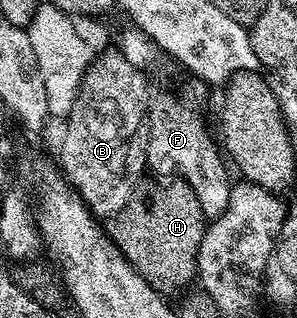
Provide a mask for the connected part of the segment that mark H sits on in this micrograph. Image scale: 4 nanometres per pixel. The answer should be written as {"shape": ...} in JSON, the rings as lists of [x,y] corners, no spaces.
{"shape":[[[165,183],[168,184],[154,188],[145,199],[133,197],[128,202],[111,220],[110,238],[122,257],[130,261],[132,268],[154,290],[165,297],[173,297],[191,288],[197,278],[196,258],[206,230],[206,216],[188,183]]]}

